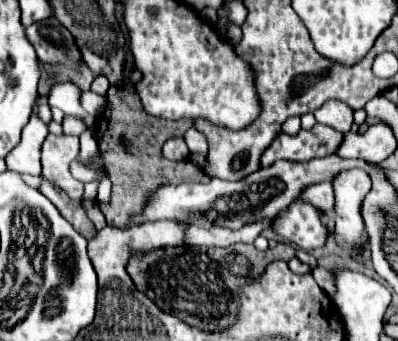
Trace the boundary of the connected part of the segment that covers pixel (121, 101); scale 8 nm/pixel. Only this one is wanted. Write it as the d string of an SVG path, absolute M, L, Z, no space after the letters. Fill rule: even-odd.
M125 81L123 87L111 85L107 91L107 107L95 121L95 137L99 143L99 151L103 157L105 171L113 183L113 195L109 205L101 205L101 211L107 219L107 225L113 227L127 227L129 217L141 211L141 203L145 203L145 195L153 191L153 187L159 187L161 183L185 183L185 181L209 181L209 177L203 173L201 167L197 167L193 161L167 161L161 155L161 145L169 137L183 135L191 123L185 121L167 121L167 119L153 119L153 115L145 113L141 107L141 101L137 99L133 81ZM125 137L131 145L125 149L119 139Z

